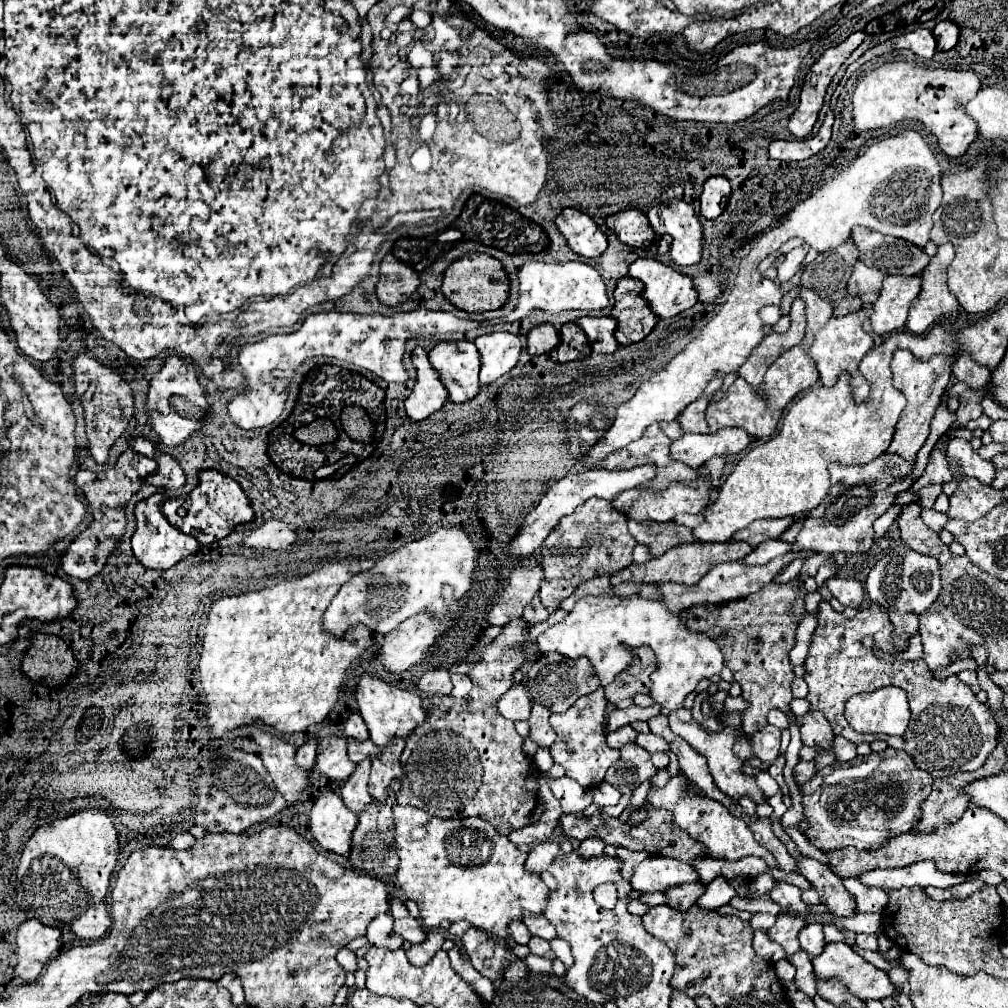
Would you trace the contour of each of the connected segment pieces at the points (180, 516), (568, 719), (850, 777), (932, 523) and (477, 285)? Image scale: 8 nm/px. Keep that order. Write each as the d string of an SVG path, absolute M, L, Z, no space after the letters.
M215 469L199 471L199 483L195 485L195 489L191 493L187 493L185 497L167 499L161 509L171 525L175 525L179 531L195 537L201 545L211 545L211 543L223 539L225 535L229 535L235 525L247 523L253 519L251 503L249 503L245 491L239 487L239 483Z
M599 687L591 695L579 697L579 701L575 701L575 705L567 709L567 713L561 713L561 715L551 713L549 717L549 723L553 731L557 733L555 743L549 747L553 761L565 769L567 777L575 779L581 787L587 787L587 789L599 785L609 765L619 759L619 751L611 749L605 743L605 733L603 733L605 731L605 705L607 705L605 689Z
M887 747L883 753L871 753L871 759L857 759L844 763L835 761L832 765L817 771L807 783L801 785L803 793L803 815L809 827L803 831L807 841L821 849L823 853L855 847L859 851L873 851L885 845L891 837L911 831L919 823L921 803L933 789L933 775L915 767L913 759L903 753Z
M923 509L921 515L923 515L923 521L925 521L933 531L937 531L937 533L939 533L939 531L945 527L945 523L949 521L949 517L947 517L945 513L939 513L939 511L935 511L935 509Z
M465 253L463 257L447 265L441 289L443 289L443 295L459 309L489 311L489 309L499 309L507 301L509 281L503 271L503 265L497 259L483 253Z

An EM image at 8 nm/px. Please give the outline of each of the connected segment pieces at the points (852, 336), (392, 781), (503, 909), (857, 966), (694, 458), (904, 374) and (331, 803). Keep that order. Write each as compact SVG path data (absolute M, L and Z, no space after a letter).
M859 309L851 315L845 315L845 317L831 317L825 327L815 335L815 343L811 345L809 349L809 357L815 361L815 367L819 371L819 381L823 385L833 385L839 377L841 371L847 371L853 379L855 379L855 385L853 385L853 395L855 395L855 401L861 403L867 399L869 395L869 383L867 379L859 373L857 365L859 361L867 355L867 351L873 347L873 337L869 333L863 331L863 323L871 317L871 309Z
M397 739L387 749L381 749L379 757L371 759L371 777L369 777L369 793L379 803L385 801L385 789L397 793L403 775L399 765L399 757L405 747L405 739Z
M393 807L395 843L399 849L397 883L419 907L423 927L439 927L443 919L465 919L479 929L505 937L515 943L507 931L511 919L523 911L541 913L547 905L547 885L523 869L527 853L521 853L507 837L479 819L439 819L411 807Z
M827 943L823 947L823 953L811 959L813 963L813 971L819 979L829 981L829 979L843 979L843 985L847 987L847 991L859 999L883 999L895 993L895 987L891 985L889 977L885 971L877 969L875 965L867 963L861 955L857 955L847 943Z
M727 427L717 433L697 435L685 433L681 439L673 441L671 457L687 463L689 467L699 467L711 457L731 457L747 449L751 435L739 427Z
M895 353L891 359L891 373L893 373L893 385L903 391L909 399L907 399L907 407L899 417L899 423L895 427L895 435L893 441L889 445L889 449L885 453L891 455L899 455L901 459L905 459L907 463L915 461L917 451L921 449L921 445L925 443L927 435L929 435L929 423L935 415L935 409L941 401L941 395L945 393L945 387L951 379L951 365L953 365L955 357L943 357L943 355L935 355L931 357L927 363L917 361L911 353Z
M327 789L315 799L309 815L309 827L315 841L323 849L347 857L355 825L357 813L351 813L351 809L343 805L343 799L333 789Z

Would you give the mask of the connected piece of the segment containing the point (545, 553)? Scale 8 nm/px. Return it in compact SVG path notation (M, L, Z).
M587 499L583 505L579 505L571 515L563 517L555 529L543 539L541 555L537 555L537 561L543 567L543 581L539 589L541 603L547 611L555 611L559 603L569 597L583 581L615 573L623 567L629 567L633 563L631 553L635 547L635 537L631 537L627 529L627 517L623 513L617 513L609 501L603 499Z

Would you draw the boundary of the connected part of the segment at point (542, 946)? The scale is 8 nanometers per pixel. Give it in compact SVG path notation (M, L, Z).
M531 937L531 939L529 939L529 943L527 943L527 947L531 949L531 953L533 953L533 955L545 957L545 959L555 959L555 953L551 951L551 947L549 947L549 941L545 941L545 939Z

